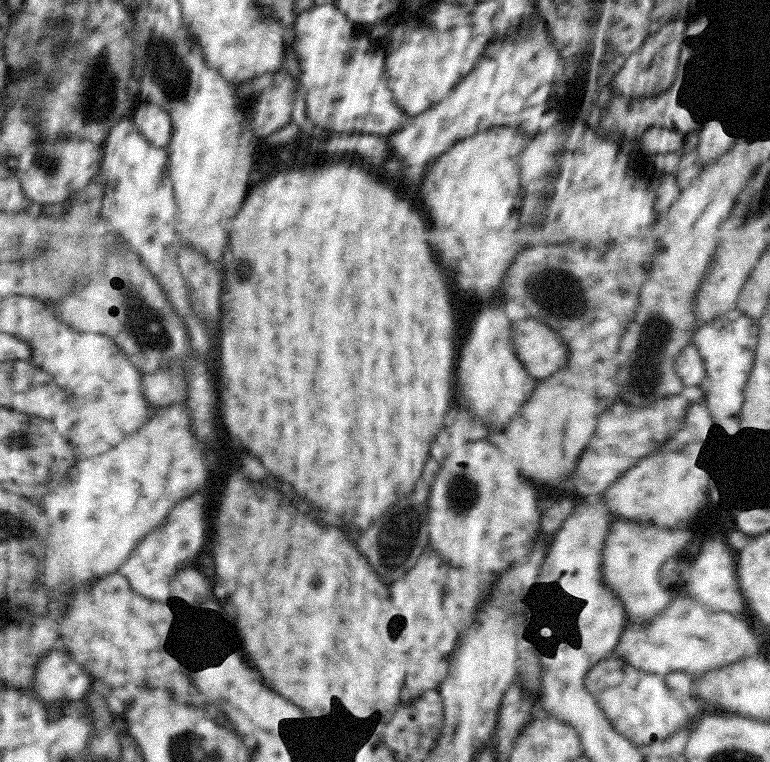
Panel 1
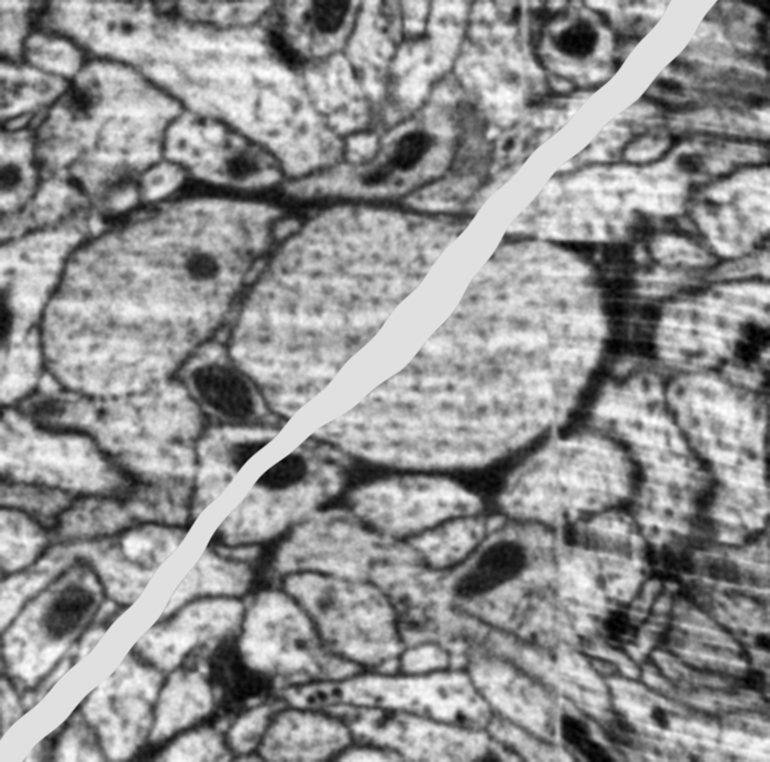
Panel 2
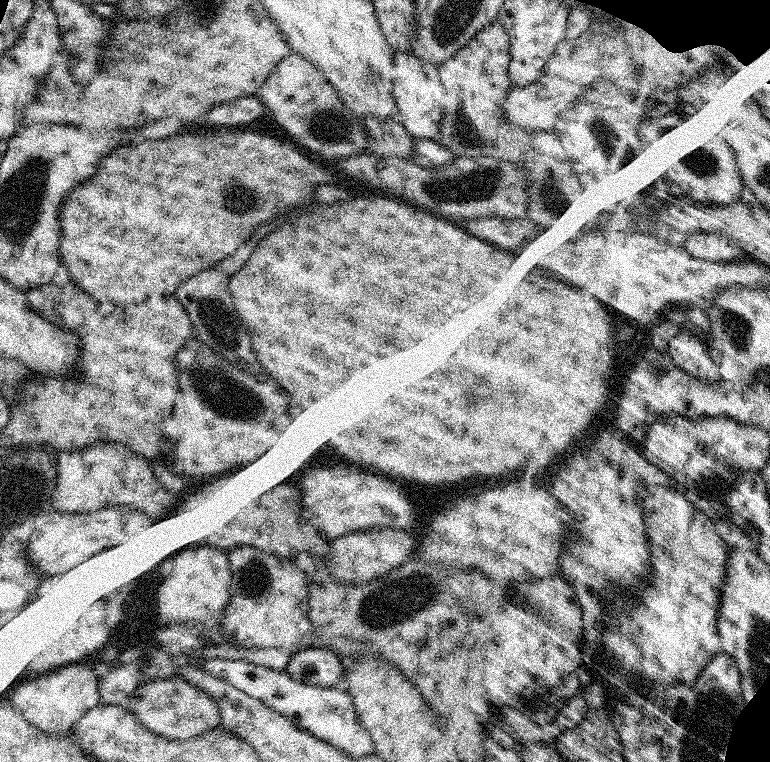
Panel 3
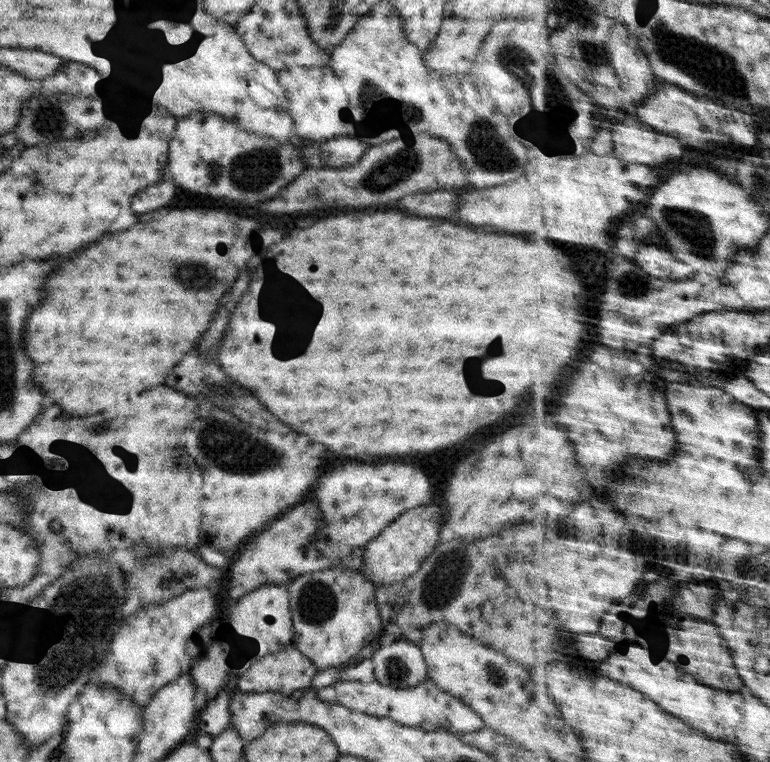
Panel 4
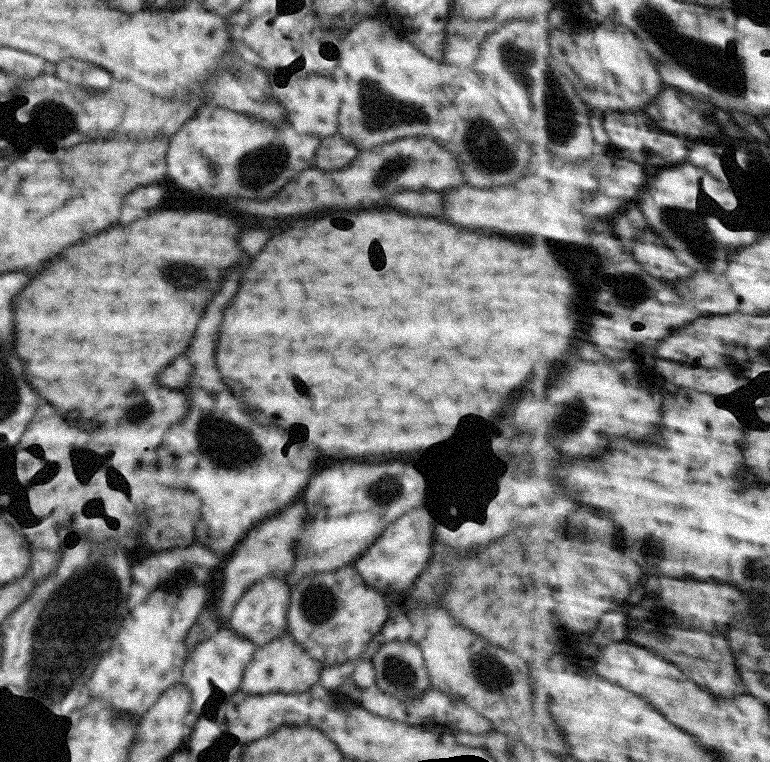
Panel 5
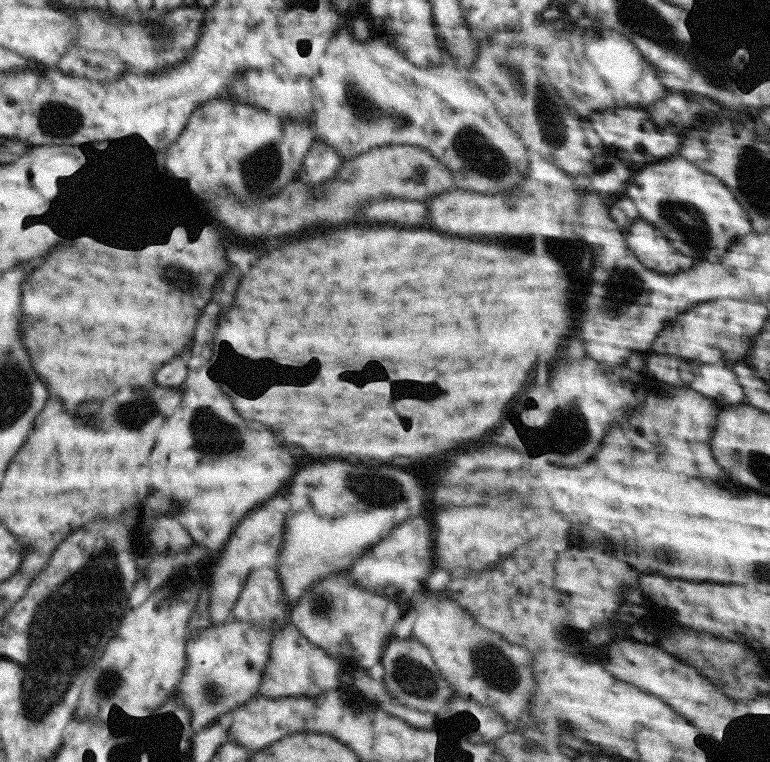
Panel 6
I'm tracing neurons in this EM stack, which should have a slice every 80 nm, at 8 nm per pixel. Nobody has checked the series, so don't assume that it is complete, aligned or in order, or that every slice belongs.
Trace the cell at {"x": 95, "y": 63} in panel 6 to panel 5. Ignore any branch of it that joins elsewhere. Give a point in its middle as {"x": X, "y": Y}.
{"x": 71, "y": 70}

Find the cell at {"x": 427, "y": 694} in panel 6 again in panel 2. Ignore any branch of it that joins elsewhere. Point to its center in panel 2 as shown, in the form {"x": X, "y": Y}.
{"x": 424, "y": 659}

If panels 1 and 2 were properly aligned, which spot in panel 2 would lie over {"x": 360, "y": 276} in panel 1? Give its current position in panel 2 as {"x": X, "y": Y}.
{"x": 505, "y": 371}

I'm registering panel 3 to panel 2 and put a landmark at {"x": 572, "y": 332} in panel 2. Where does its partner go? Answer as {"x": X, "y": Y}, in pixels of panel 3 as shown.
{"x": 578, "y": 394}

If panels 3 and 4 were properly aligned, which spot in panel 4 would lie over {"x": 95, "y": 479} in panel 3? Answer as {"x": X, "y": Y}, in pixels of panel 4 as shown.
{"x": 153, "y": 581}

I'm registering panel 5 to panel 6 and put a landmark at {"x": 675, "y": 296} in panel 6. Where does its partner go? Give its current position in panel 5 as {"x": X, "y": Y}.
{"x": 681, "y": 307}

